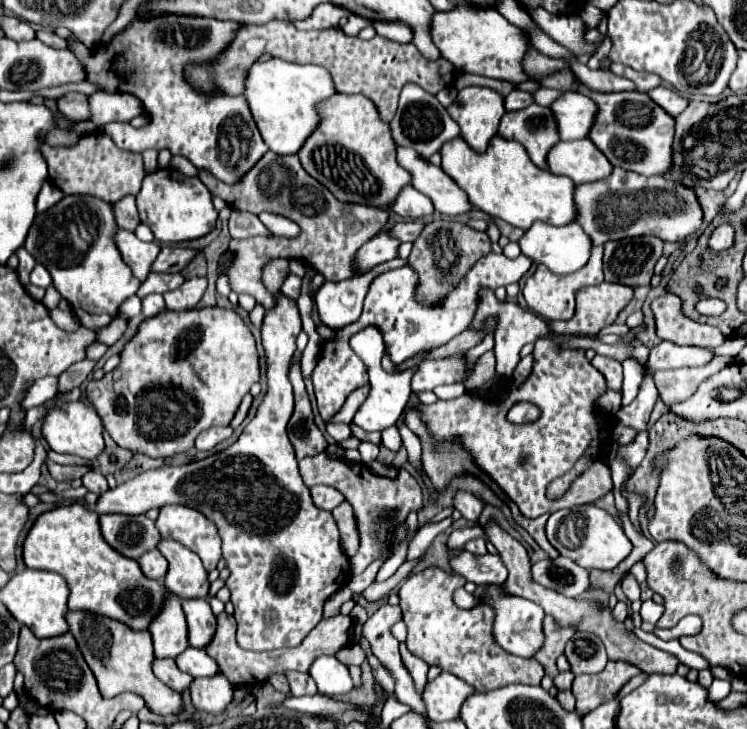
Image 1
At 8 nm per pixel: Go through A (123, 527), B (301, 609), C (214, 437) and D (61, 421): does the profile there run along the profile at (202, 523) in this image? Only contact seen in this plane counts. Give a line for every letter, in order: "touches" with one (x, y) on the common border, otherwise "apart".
A: touches (157, 529)
B: touches (204, 516)
C: apart
D: apart

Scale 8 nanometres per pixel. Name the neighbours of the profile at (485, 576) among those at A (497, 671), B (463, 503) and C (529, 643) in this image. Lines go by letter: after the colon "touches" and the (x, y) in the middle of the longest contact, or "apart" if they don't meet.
A: touches (460, 574)
B: apart
C: touches (494, 583)

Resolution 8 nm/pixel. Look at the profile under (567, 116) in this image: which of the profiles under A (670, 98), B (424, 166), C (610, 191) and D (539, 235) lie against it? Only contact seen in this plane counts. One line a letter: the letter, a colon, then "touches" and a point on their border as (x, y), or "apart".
A: apart
B: apart
C: apart
D: apart

